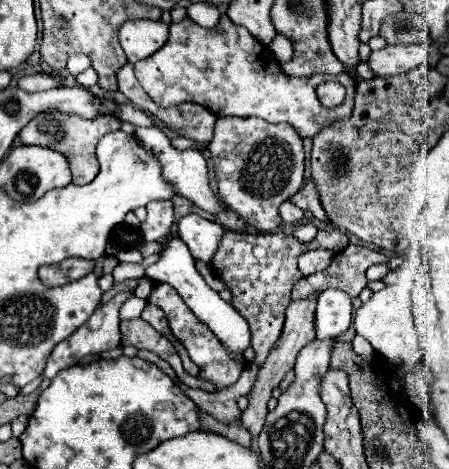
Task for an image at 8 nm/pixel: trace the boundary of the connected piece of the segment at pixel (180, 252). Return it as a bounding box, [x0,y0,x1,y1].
[146,238,250,354]

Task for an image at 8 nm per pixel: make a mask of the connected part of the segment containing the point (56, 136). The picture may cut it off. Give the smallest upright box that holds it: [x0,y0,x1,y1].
[20,112,120,184]

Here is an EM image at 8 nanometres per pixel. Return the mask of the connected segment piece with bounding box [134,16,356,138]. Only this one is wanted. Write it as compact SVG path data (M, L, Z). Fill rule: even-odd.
M220 16L220 24L214 30L194 24L190 18L170 24L168 42L134 66L136 78L146 94L164 108L180 102L194 102L206 106L216 116L258 116L268 122L290 122L304 138L312 138L318 128L324 128L330 120L350 116L354 106L356 82L346 72L336 76L312 76L306 80L282 76L282 70L268 48L258 44L246 28L234 26L228 16ZM328 80L336 80L346 88L344 104L334 108L320 104L316 86Z

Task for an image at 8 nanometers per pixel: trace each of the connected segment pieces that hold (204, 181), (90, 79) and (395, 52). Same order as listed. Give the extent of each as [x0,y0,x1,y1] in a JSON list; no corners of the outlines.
[[134,126,246,232],[76,68,98,88],[368,44,428,76]]

